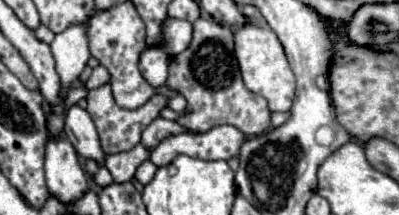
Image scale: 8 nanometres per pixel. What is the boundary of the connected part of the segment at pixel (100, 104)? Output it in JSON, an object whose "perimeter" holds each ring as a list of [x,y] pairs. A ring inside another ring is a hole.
{"perimeter":[[[108,84],[96,88],[96,90],[90,90],[88,92],[88,114],[92,116],[94,124],[96,124],[96,130],[100,134],[100,142],[102,142],[102,150],[106,154],[118,154],[118,152],[126,152],[130,148],[134,148],[138,142],[140,142],[140,134],[142,130],[154,120],[158,118],[158,112],[166,106],[166,98],[160,96],[160,94],[154,94],[144,106],[140,108],[134,108],[134,110],[126,110],[126,108],[120,108],[114,98],[112,98],[112,90]]]}

